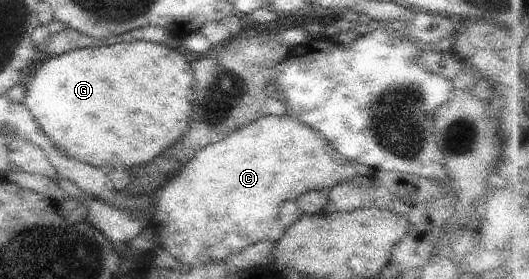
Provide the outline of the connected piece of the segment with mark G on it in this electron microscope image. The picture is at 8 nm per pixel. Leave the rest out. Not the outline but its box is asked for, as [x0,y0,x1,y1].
[22,41,197,169]

